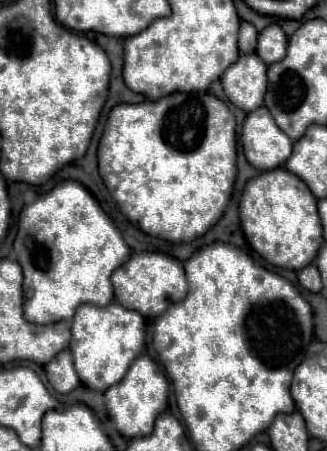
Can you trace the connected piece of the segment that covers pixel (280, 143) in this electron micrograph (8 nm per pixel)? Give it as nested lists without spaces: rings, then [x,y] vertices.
[[[265,106],[247,114],[241,142],[247,162],[257,170],[273,170],[283,166],[293,150],[293,142],[285,136],[285,132],[281,132],[281,128],[277,128]]]

